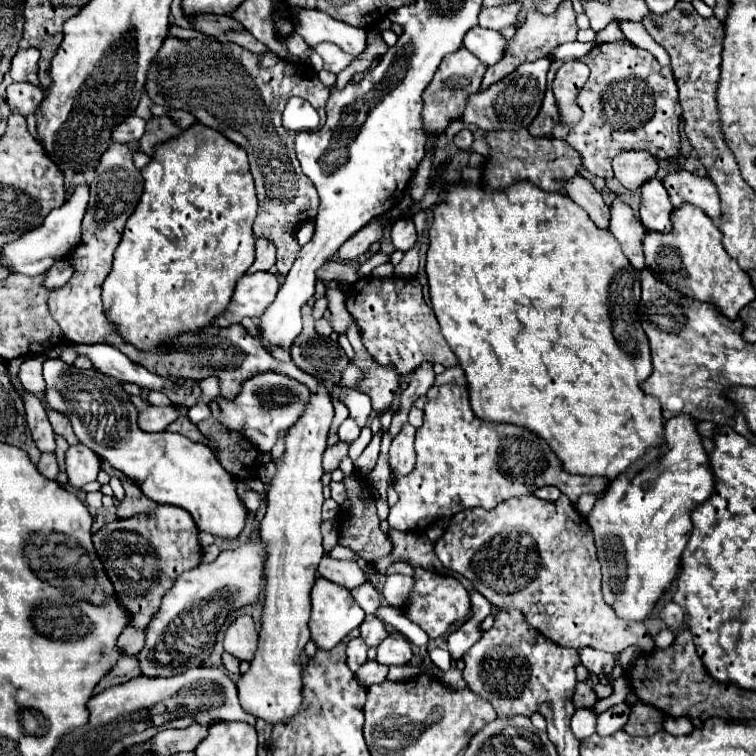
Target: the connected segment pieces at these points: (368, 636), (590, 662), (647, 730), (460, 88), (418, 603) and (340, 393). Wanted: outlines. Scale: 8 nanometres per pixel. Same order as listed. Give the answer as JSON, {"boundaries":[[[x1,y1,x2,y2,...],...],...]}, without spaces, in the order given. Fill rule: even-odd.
{"boundaries":[[[367,615,367,619,363,621,361,625,361,638,369,647,377,647,383,639,388,635,385,625,373,617,373,615]],[[583,647,581,649,581,663,587,667,589,673,593,675,603,675,607,677,613,671,615,665,615,657,611,653,599,651,599,649,591,649,591,647]],[[637,701,633,705,633,711,631,711,629,721,623,727,623,731,627,731,629,735,639,735,639,737,653,735,653,733,663,729,663,719,665,719,665,715,659,713,659,709]],[[461,47,459,51,447,55,431,85,425,89,425,107,423,107,423,123,425,123,425,131,437,131,437,133,443,133,447,129,447,125,455,119,459,119,465,111,465,101,471,93,477,93,481,89,481,79,483,79,483,73,485,73,487,65,483,65,471,51,467,51,465,47]],[[415,567,413,579,415,579,415,585,409,593,409,601,407,601,403,613,409,621,417,623,431,639,441,637,455,621,465,619,469,615,469,609,471,609,469,593,457,579,453,579,449,575,425,571,421,567]],[[331,387,331,395,339,401,343,401,351,413,351,417,357,421,357,425,363,429,367,419,369,419,369,413,371,413,371,401,365,393,361,391,349,391,347,387]]]}

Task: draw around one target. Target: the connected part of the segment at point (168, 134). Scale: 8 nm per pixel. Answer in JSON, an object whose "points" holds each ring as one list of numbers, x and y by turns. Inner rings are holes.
{"points":[[165,115,163,117,151,117,147,121,147,129,145,129,143,137,139,139,139,147,141,147,143,153,153,155,153,147,157,143,167,141,167,139,179,135,179,133,181,133,181,129,169,117,165,117]]}

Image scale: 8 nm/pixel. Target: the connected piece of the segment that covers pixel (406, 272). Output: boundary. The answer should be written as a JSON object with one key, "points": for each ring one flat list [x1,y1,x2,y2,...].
{"points":[[415,245,413,249,409,249,403,255,401,263,395,267,393,273,399,275,399,277,413,277,417,273,417,267,419,267,419,255,417,255,417,251,419,251,419,245]]}

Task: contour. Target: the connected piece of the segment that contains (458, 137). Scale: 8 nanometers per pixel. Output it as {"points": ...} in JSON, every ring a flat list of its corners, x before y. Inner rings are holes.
{"points":[[463,129,454,136,453,141,460,151,465,151,473,143,473,134,468,129]]}

